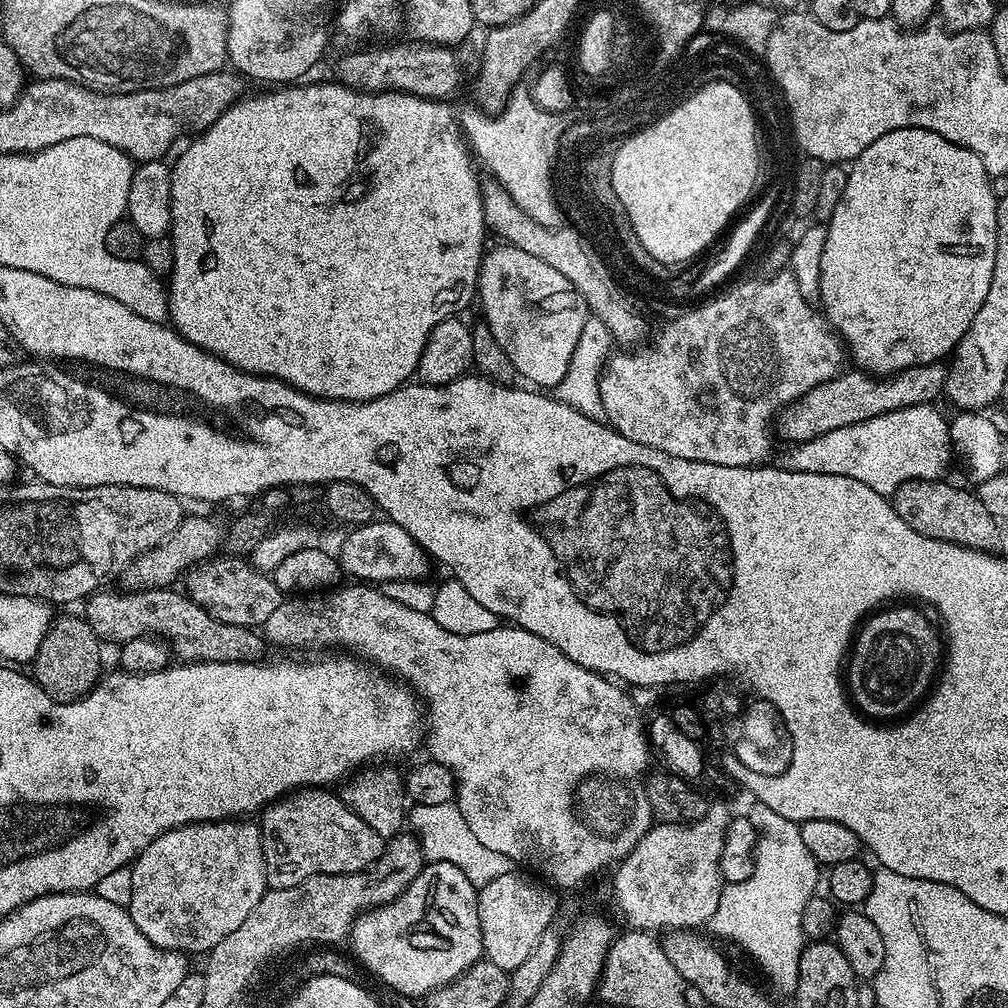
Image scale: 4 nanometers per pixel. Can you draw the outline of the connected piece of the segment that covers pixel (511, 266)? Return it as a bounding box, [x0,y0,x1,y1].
[478,243,590,390]

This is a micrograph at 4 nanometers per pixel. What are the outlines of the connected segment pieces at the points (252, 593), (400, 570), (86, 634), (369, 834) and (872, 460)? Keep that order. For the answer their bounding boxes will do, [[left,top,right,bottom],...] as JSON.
[[187,555,281,629],[338,518,430,582],[30,615,102,704],[259,788,385,888],[783,403,953,498]]

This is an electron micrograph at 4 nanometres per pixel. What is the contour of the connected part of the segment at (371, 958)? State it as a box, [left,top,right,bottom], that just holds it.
[350,860,484,998]

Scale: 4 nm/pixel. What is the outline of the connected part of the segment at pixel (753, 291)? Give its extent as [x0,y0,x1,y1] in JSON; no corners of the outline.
[600,270,846,468]

